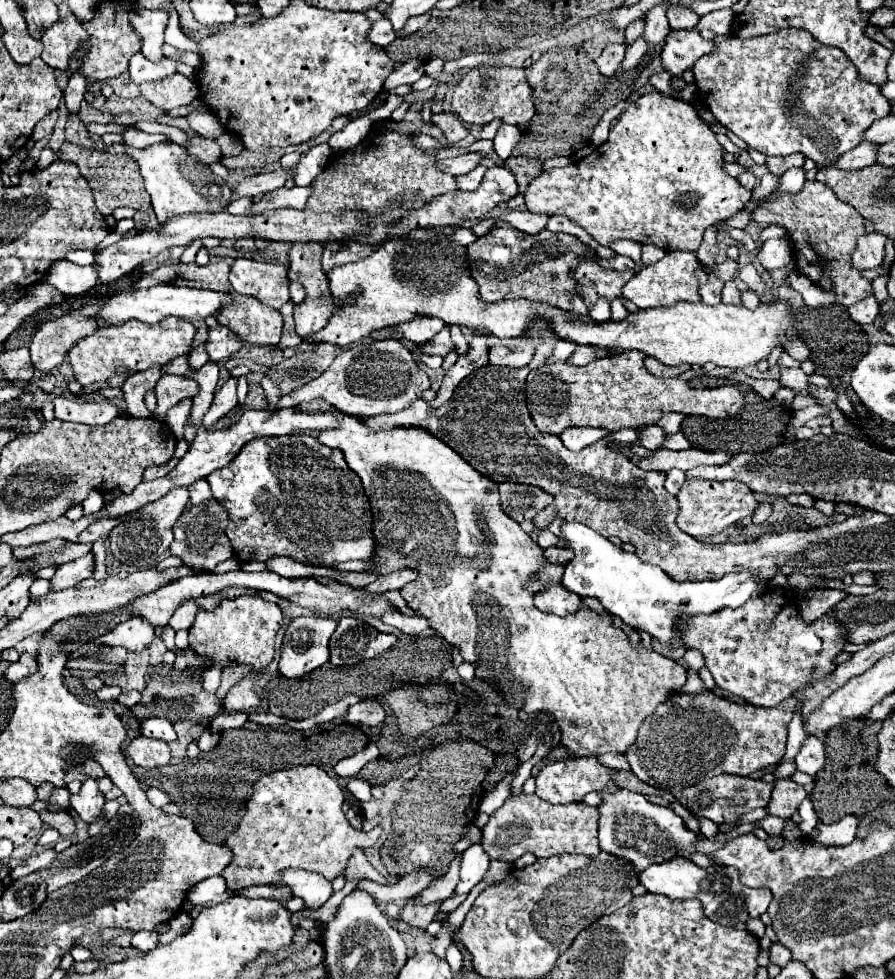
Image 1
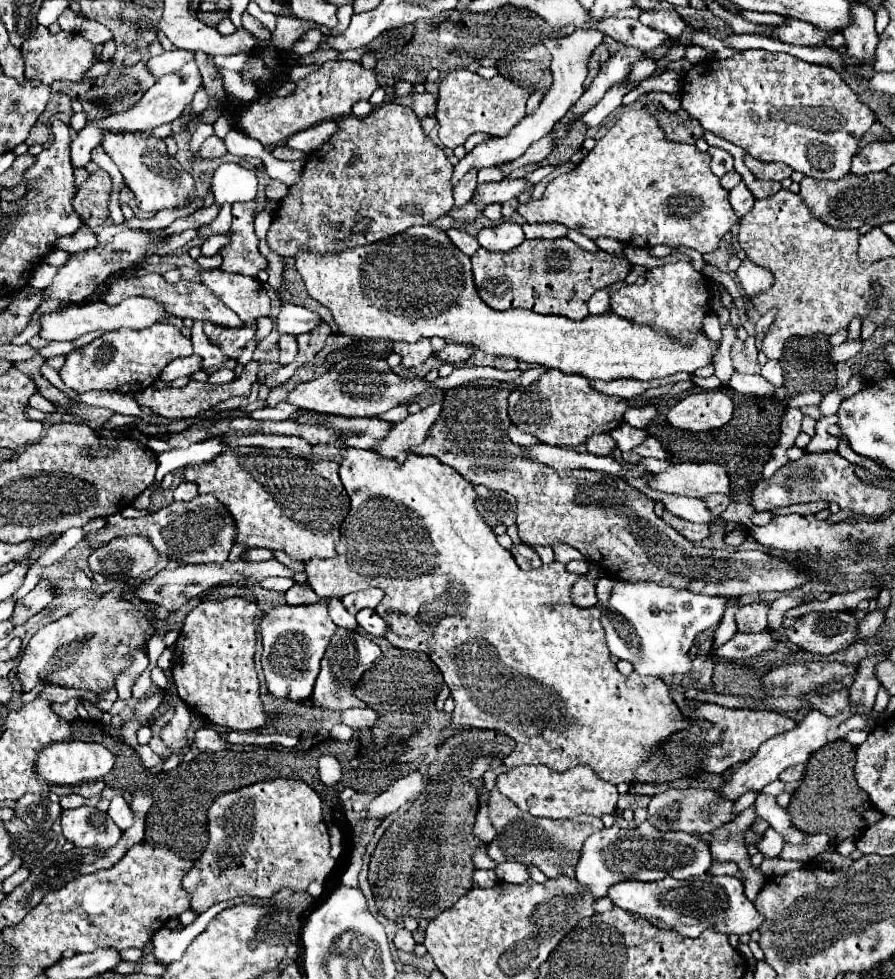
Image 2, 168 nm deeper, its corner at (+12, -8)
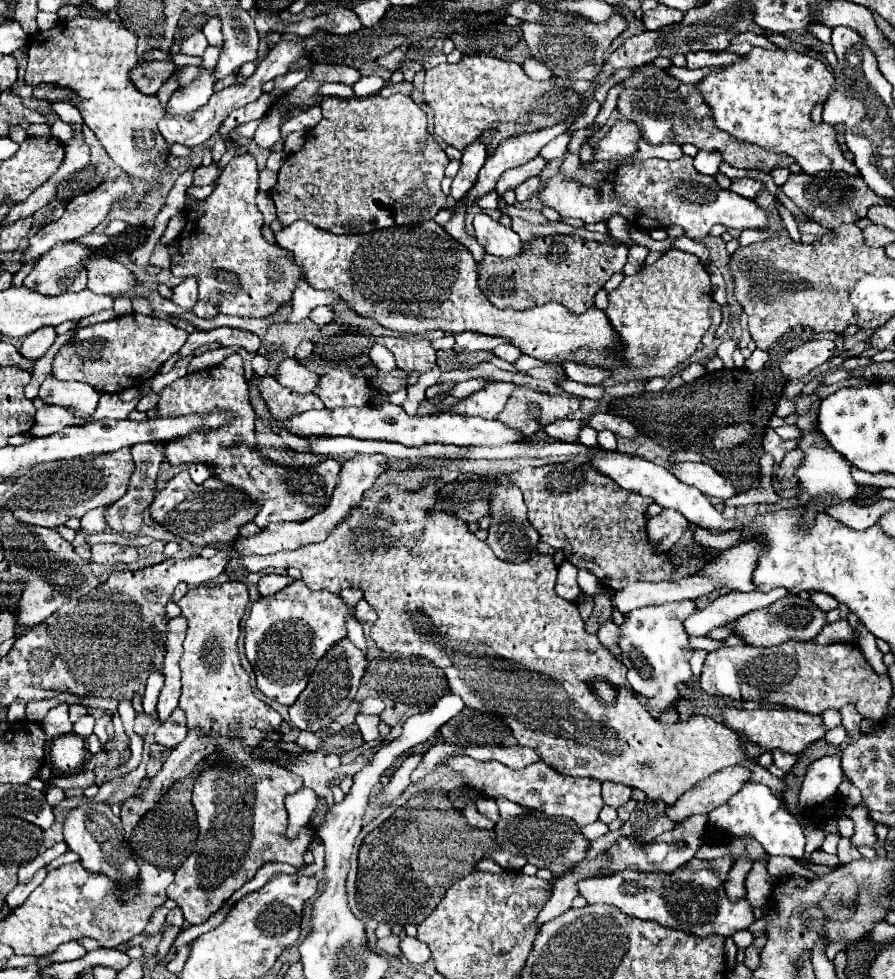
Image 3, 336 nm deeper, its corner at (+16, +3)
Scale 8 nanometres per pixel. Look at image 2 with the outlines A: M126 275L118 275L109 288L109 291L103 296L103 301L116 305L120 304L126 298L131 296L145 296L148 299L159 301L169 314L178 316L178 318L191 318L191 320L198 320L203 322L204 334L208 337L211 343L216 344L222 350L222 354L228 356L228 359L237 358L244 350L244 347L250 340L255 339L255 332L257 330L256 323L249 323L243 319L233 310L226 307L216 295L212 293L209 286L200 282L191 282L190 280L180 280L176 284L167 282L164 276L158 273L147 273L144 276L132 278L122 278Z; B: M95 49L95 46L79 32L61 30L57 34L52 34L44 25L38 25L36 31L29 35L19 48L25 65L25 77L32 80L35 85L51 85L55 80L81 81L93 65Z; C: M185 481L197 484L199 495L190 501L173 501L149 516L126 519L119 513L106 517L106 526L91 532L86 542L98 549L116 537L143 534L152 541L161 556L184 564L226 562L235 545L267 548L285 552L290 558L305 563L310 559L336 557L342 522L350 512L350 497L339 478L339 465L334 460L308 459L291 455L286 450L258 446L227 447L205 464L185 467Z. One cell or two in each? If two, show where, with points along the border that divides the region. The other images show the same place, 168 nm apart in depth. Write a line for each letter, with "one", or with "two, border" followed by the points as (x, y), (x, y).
A: two, border (246, 322), (241, 327), (218, 326), (210, 322), (204, 323)
B: one
C: two, border (199, 495), (210, 493), (231, 515), (235, 528), (235, 544)

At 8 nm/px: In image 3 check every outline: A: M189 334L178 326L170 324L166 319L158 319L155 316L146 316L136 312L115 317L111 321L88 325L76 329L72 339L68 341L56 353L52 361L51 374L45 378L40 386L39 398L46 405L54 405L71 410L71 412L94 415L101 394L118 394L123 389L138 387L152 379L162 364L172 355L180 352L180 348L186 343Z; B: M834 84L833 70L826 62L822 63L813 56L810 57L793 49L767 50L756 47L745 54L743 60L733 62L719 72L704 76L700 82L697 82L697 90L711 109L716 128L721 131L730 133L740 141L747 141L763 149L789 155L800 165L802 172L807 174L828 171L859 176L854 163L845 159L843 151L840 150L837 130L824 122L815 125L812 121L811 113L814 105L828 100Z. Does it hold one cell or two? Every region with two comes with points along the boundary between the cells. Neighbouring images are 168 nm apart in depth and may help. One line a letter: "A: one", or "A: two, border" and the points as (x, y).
A: two, border (49, 375), (60, 380), (77, 380), (90, 384), (100, 394)
B: one

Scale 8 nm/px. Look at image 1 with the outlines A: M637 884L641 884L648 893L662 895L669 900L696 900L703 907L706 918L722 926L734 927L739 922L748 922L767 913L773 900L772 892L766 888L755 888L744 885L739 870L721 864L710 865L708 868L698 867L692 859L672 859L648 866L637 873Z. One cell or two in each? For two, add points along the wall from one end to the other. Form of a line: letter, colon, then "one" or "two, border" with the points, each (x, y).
A: one

